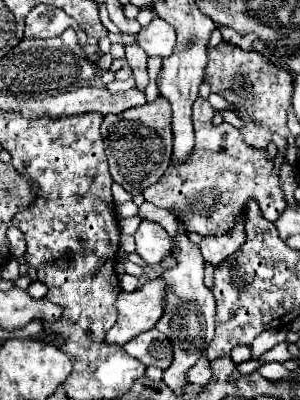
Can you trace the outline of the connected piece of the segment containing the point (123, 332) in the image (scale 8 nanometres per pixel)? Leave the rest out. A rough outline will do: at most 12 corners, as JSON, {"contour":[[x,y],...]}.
{"contour":[[162,280],[116,300],[104,342],[122,346],[162,316]]}

